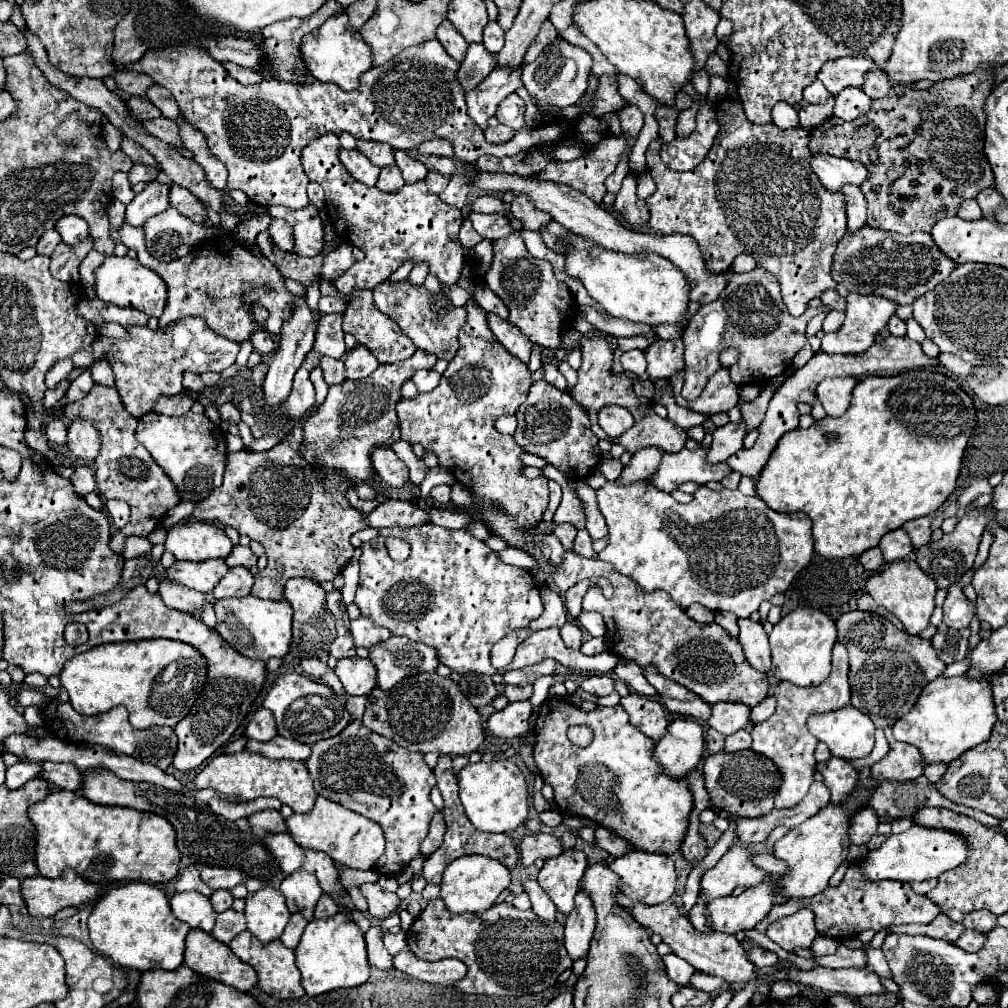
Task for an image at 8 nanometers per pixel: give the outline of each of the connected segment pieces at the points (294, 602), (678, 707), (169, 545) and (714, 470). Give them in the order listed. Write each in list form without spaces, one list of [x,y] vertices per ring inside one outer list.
[[[289,579],[285,583],[285,601],[293,607],[293,641],[291,641],[291,655],[301,657],[319,657],[321,653],[329,651],[329,645],[333,643],[337,631],[335,631],[335,619],[331,611],[325,609],[325,591],[319,583],[311,579]]]
[[[645,667],[643,669],[645,679],[657,689],[661,703],[669,709],[669,713],[675,715],[685,715],[693,719],[707,719],[711,715],[711,705],[699,699],[695,693],[687,691],[683,685],[667,679],[665,675],[659,675],[655,667]]]
[[[185,521],[167,531],[165,549],[179,561],[205,561],[215,557],[225,559],[231,553],[233,543],[215,523]]]
[[[683,449],[679,453],[663,453],[661,463],[657,471],[649,477],[649,481],[665,491],[671,493],[685,481],[695,481],[699,485],[705,485],[709,481],[721,481],[725,475],[731,473],[731,467],[727,463],[717,463],[711,465],[705,461],[707,449]]]

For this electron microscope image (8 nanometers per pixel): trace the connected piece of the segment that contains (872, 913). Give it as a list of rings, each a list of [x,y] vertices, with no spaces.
[[[849,865],[843,881],[839,887],[827,887],[815,897],[809,899],[789,899],[781,905],[775,905],[771,913],[755,927],[757,931],[765,933],[767,925],[787,917],[791,913],[797,913],[799,909],[809,907],[815,913],[815,923],[817,931],[825,937],[835,937],[835,939],[845,939],[851,935],[857,935],[865,929],[881,931],[891,925],[903,925],[903,923],[931,923],[939,915],[939,907],[931,903],[927,897],[917,895],[909,883],[895,883],[895,881],[867,881],[861,873],[859,865]]]

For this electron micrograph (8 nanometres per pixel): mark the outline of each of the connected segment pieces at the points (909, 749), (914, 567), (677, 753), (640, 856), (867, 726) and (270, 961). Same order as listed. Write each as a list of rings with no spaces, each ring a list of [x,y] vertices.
[[[891,729],[885,731],[885,737],[889,741],[889,753],[877,761],[871,767],[871,779],[873,781],[911,781],[919,775],[923,775],[925,765],[919,755],[919,749],[907,743],[897,743],[891,735]]]
[[[913,559],[887,563],[887,567],[883,571],[879,571],[867,579],[865,589],[877,601],[877,605],[891,611],[905,625],[909,635],[919,635],[929,625],[929,617],[935,609],[933,599],[935,599],[937,585],[931,577],[925,575],[925,571]]]
[[[675,719],[653,749],[653,757],[671,779],[685,779],[703,755],[703,729],[691,719]]]
[[[633,851],[623,857],[617,857],[613,863],[609,863],[609,869],[619,875],[619,889],[625,893],[629,899],[643,901],[647,905],[663,903],[675,893],[675,865],[671,857],[659,855],[659,853],[645,853],[645,851]]]
[[[845,707],[807,719],[807,729],[817,741],[823,741],[833,757],[859,759],[873,749],[875,725],[855,707]]]
[[[243,931],[235,937],[235,941],[229,943],[231,951],[245,963],[249,963],[255,971],[257,971],[257,977],[259,977],[259,987],[275,997],[277,1001],[283,1001],[283,999],[301,999],[305,995],[303,987],[301,987],[301,973],[295,965],[295,953],[293,949],[287,949],[281,941],[271,941],[271,943],[261,943],[257,941],[249,931]]]

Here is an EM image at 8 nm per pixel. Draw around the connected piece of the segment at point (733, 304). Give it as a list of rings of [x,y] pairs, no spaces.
[[[761,267],[749,271],[749,273],[731,273],[727,287],[719,295],[717,301],[703,305],[693,319],[689,321],[685,333],[683,333],[683,345],[685,345],[685,377],[693,375],[691,381],[687,381],[687,389],[683,385],[681,395],[689,401],[697,399],[707,385],[707,379],[721,369],[719,353],[727,347],[739,349],[739,361],[729,367],[731,379],[737,385],[767,381],[775,375],[781,375],[791,365],[795,353],[807,343],[805,339],[805,327],[811,317],[825,311],[825,305],[829,309],[845,309],[845,297],[841,297],[835,289],[825,291],[821,295],[823,305],[817,309],[807,309],[801,317],[791,317],[781,301],[781,291],[777,279],[763,271]]]

